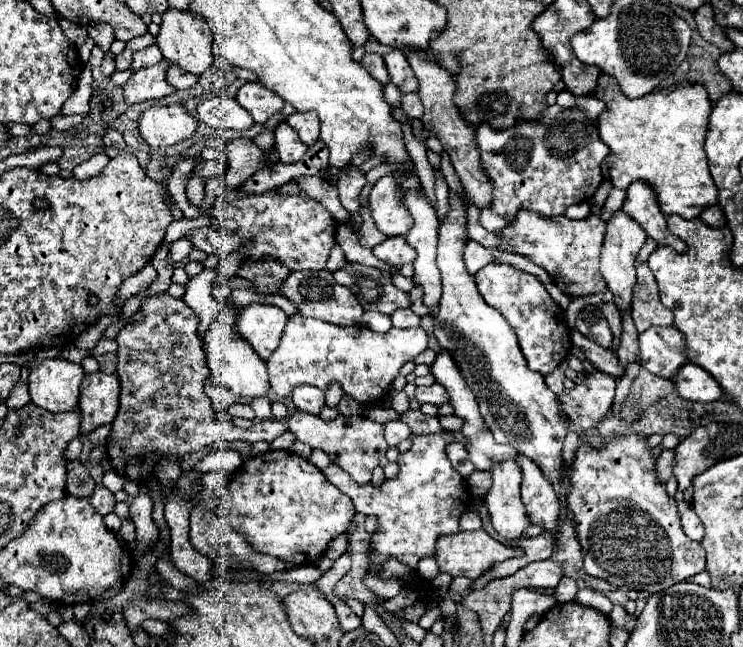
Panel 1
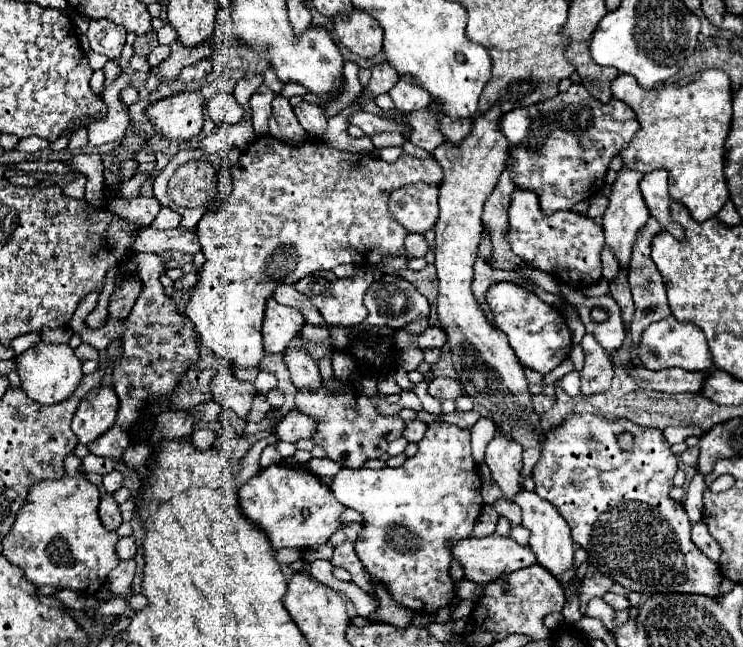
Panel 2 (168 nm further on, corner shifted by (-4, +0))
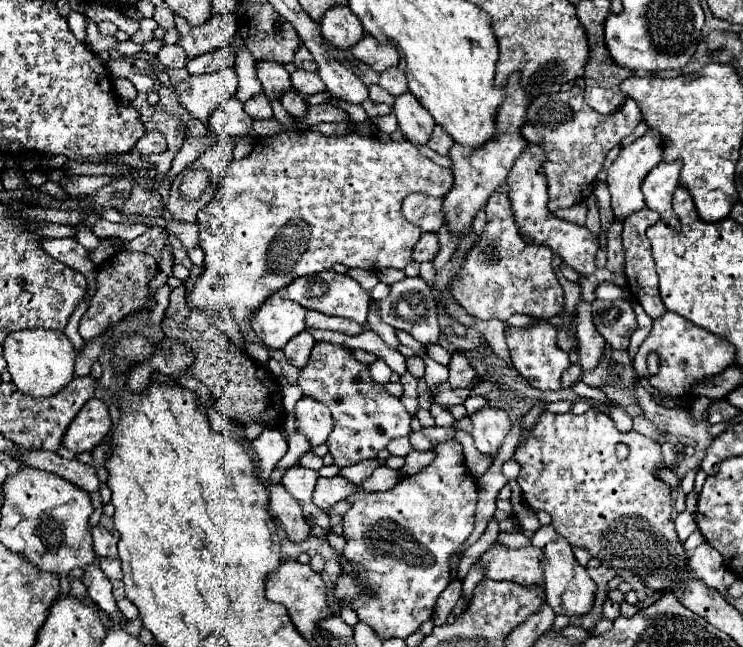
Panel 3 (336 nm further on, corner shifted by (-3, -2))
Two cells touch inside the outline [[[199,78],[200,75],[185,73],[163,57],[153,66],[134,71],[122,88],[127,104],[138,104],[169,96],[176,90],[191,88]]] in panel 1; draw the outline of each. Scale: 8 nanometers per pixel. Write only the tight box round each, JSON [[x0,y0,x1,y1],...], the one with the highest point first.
[[122,58,176,104],[166,64,200,90]]

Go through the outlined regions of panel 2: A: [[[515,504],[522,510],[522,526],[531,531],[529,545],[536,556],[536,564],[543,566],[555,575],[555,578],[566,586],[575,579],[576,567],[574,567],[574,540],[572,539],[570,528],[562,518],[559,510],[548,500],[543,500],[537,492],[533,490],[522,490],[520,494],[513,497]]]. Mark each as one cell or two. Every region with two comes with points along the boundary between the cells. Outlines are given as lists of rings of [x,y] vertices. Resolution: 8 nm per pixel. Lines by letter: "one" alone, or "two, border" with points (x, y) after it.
A: one

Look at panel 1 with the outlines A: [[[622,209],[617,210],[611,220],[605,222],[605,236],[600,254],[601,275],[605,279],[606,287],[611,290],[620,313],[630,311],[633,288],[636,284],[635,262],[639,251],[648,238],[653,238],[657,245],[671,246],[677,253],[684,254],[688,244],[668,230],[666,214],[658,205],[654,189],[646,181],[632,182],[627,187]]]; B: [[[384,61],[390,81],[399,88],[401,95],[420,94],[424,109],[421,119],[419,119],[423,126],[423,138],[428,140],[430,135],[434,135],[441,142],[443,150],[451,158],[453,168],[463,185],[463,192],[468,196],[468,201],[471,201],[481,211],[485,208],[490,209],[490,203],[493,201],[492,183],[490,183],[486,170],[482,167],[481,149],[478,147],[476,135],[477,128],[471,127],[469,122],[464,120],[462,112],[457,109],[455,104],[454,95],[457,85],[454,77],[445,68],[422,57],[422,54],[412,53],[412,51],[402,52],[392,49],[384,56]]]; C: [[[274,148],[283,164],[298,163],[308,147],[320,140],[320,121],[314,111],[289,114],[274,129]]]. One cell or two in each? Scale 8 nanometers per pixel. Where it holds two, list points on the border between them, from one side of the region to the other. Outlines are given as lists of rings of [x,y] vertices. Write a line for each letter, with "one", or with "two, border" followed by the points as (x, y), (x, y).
A: two, border (622, 208), (636, 222), (647, 236)
B: two, border (404, 52), (403, 55), (418, 81), (418, 92)
C: two, border (285, 121), (297, 134), (308, 146)

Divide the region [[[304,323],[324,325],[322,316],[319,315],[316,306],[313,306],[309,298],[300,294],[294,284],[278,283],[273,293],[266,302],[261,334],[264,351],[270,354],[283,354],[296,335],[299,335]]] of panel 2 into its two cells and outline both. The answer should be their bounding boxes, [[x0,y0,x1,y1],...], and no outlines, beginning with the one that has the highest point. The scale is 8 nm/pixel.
[[271,283,324,325],[261,297,305,354]]

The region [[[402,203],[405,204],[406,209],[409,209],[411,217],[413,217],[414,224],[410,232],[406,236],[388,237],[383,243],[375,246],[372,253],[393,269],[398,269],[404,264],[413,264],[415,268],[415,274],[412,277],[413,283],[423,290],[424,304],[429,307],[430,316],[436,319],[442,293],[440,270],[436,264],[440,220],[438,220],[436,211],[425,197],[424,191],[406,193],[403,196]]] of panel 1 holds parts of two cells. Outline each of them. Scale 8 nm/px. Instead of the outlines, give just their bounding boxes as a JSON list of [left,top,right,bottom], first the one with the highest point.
[[402,191,442,319],[373,236,417,269]]

